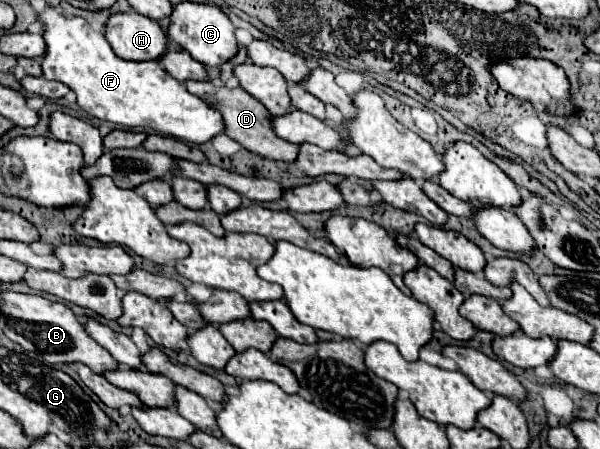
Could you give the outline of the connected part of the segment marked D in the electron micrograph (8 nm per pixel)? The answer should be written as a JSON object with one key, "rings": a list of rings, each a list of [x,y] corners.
{"rings":[[[188,81],[186,83],[188,91],[196,97],[200,97],[202,101],[206,101],[210,107],[218,109],[224,117],[224,123],[226,123],[226,135],[234,141],[238,141],[244,149],[252,151],[252,153],[258,153],[266,159],[274,159],[274,161],[284,161],[284,163],[292,163],[296,157],[298,157],[298,147],[288,143],[288,141],[282,141],[274,129],[270,127],[270,119],[272,115],[268,113],[268,109],[256,99],[256,97],[250,97],[242,87],[238,89],[228,89],[228,87],[216,87],[212,85],[210,81]]]}

